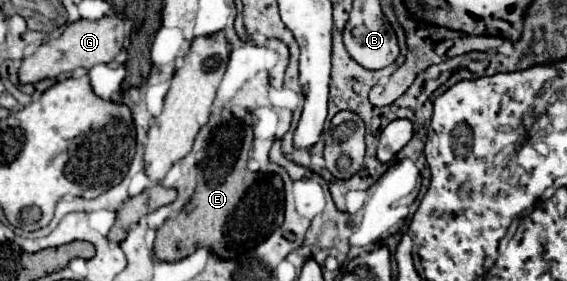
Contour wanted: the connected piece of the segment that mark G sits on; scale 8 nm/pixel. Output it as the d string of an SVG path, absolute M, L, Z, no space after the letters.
M101 17L97 21L79 19L69 23L61 37L51 39L37 47L37 51L29 57L23 57L19 67L21 83L37 83L47 77L57 77L63 71L75 71L77 67L91 69L97 63L109 63L121 51L121 25L119 17Z

